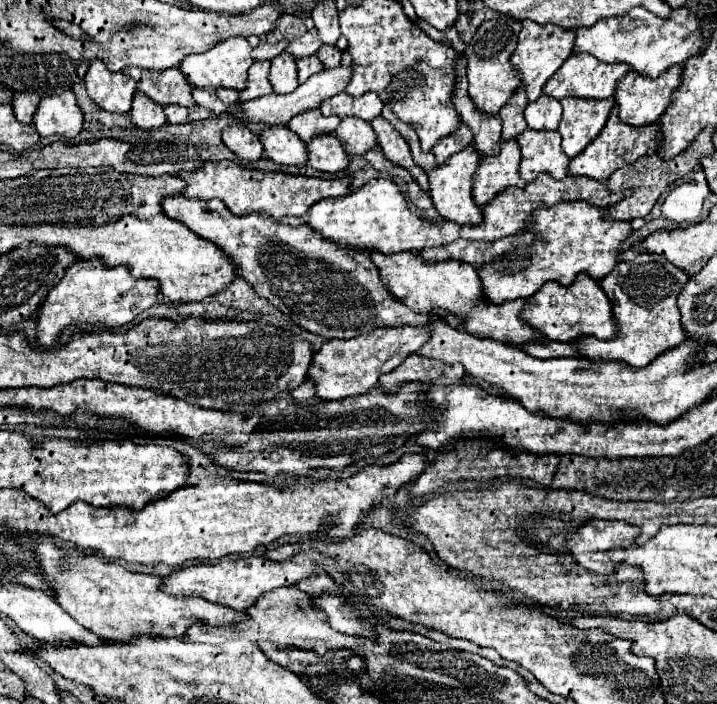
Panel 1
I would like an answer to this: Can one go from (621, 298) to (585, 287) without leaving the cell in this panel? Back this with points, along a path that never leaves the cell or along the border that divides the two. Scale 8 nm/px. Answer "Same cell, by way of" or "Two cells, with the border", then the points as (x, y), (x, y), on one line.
Two cells, with the border (575, 341), (586, 336), (595, 336), (600, 340), (612, 341), (618, 336), (619, 328), (614, 318), (611, 300), (602, 290), (599, 281)

